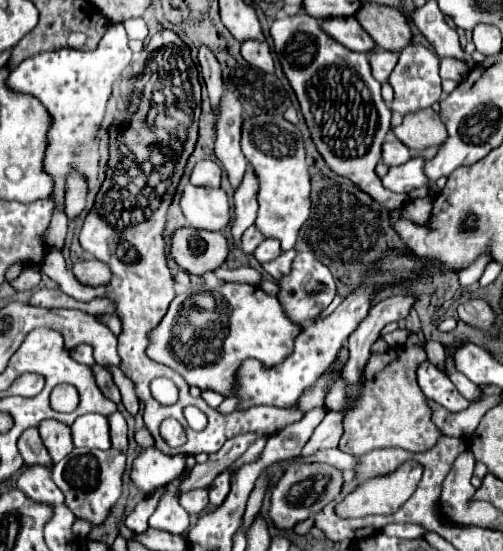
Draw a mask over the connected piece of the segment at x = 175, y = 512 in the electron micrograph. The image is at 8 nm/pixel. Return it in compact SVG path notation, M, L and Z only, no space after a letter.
M175 480L173 484L169 484L167 494L161 498L155 514L149 518L149 526L159 528L159 530L167 530L167 532L175 532L175 534L183 534L185 530L189 530L191 518L179 506L179 498L173 492L175 486L179 486L179 482L181 480Z

